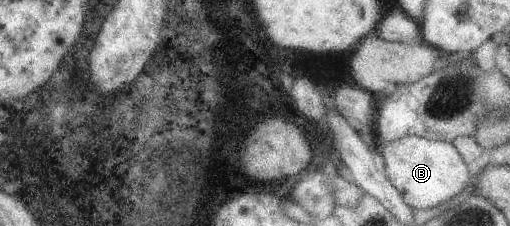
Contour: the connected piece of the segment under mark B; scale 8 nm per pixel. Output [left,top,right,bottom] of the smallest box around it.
[380,136,470,210]

